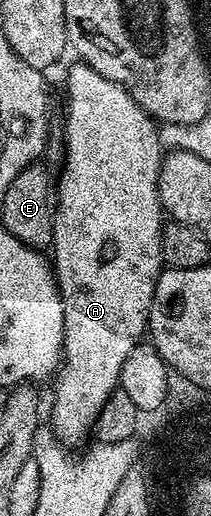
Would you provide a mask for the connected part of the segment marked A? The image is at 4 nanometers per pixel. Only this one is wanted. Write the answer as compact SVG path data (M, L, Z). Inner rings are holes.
M83 62L68 72L68 161L64 164L64 173L59 173L58 203L56 205L56 225L51 251L54 256L54 271L56 281L60 286L60 297L64 299L64 354L58 375L55 377L56 393L52 396L52 421L50 427L56 434L56 439L65 446L80 444L96 427L96 420L100 411L106 406L112 393L117 391L120 383L120 371L130 358L130 354L137 351L138 345L145 339L148 326L148 311L154 298L156 283L162 269L165 267L163 254L163 232L166 225L166 212L160 203L160 162L162 159L161 133L157 125L143 112L141 101L135 100L127 88L116 84L113 80L102 78L91 66Z

